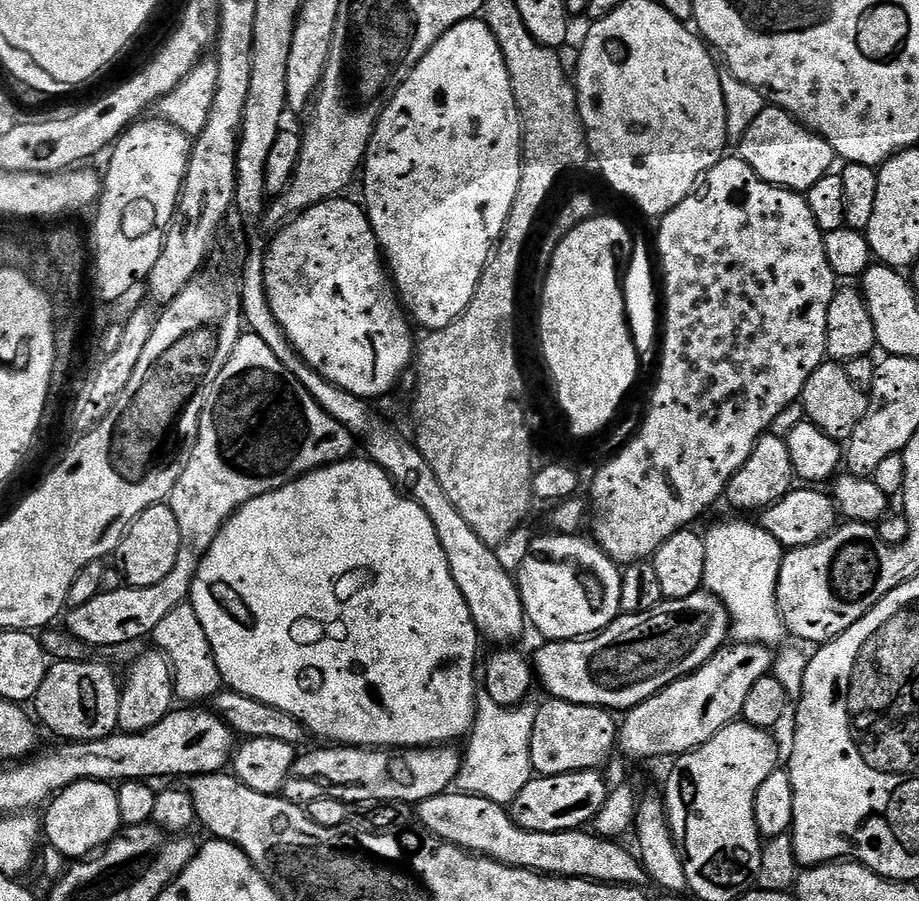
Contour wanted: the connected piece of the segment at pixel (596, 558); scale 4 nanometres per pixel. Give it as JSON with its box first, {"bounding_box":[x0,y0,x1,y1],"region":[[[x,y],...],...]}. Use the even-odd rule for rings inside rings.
{"bounding_box":[514,534,622,641],"region":[[[551,534],[552,536],[540,536],[532,544],[532,556],[528,556],[520,564],[520,569],[515,569],[514,575],[516,577],[516,585],[520,591],[520,597],[522,598],[522,606],[524,607],[524,615],[527,623],[532,624],[538,631],[544,635],[545,641],[550,640],[579,640],[581,638],[587,638],[589,636],[596,635],[597,632],[601,632],[603,628],[608,628],[616,620],[617,616],[621,615],[620,599],[622,598],[622,582],[621,582],[621,565],[617,564],[615,560],[611,560],[603,550],[600,549],[600,545],[593,542],[591,539],[585,538],[580,534]]]}

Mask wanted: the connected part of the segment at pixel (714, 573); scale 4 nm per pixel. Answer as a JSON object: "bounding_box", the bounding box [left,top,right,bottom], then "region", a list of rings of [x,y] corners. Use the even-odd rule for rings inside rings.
{"bounding_box":[704,520,786,646],"region":[[[728,520],[725,524],[716,524],[704,536],[706,546],[706,570],[704,571],[704,588],[716,596],[726,606],[731,624],[730,632],[739,643],[763,644],[773,646],[786,636],[784,619],[780,617],[776,601],[778,574],[784,561],[786,551],[765,528],[759,523],[747,524],[744,520]]]}

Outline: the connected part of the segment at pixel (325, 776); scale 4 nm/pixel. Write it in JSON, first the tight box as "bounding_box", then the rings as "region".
{"bounding_box":[282,746,462,806],"region":[[[320,746],[313,752],[301,751],[286,778],[282,795],[291,804],[307,806],[318,798],[338,798],[349,806],[367,806],[381,800],[421,804],[426,798],[449,791],[460,773],[462,752],[456,746],[431,748],[358,748]]]}

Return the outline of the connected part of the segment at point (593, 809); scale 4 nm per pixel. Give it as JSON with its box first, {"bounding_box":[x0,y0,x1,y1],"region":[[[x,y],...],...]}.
{"bounding_box":[510,771,610,832],"region":[[[603,771],[571,772],[553,776],[537,775],[526,786],[522,794],[510,805],[510,815],[522,830],[531,832],[561,832],[562,830],[583,829],[595,821],[598,810],[606,806],[610,784],[604,781]]]}

